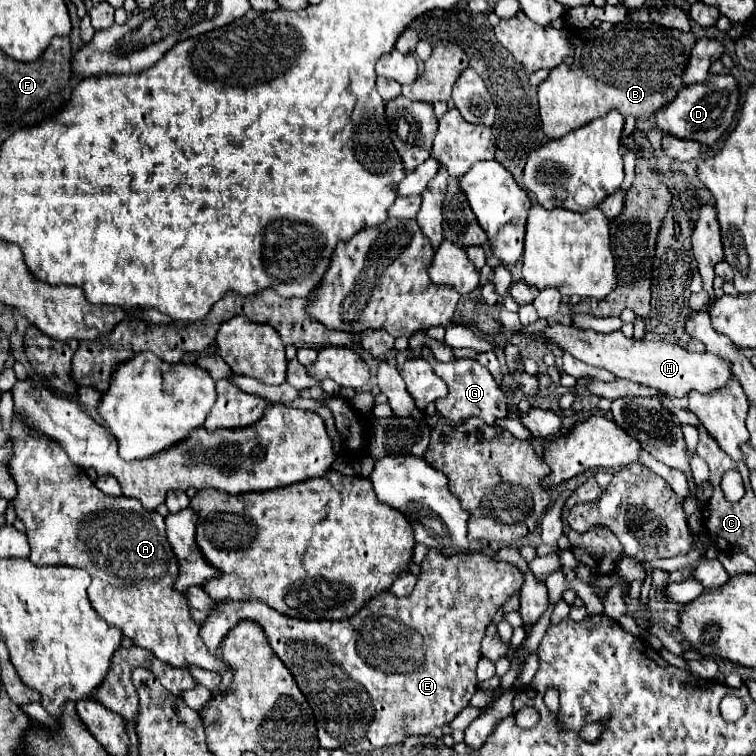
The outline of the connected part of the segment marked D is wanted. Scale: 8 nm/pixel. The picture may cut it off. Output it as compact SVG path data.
M711 74L705 82L691 84L687 88L679 90L679 96L663 108L663 112L657 112L655 120L657 126L663 132L669 132L673 136L697 140L705 146L715 146L717 140L729 130L729 126L735 120L735 112L739 108L739 82L731 74Z

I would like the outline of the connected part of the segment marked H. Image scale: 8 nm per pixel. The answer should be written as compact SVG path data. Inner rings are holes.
M547 326L541 334L535 334L539 338L545 338L549 342L555 342L561 350L569 352L577 360L605 368L613 372L617 378L625 378L649 388L657 388L665 392L667 396L675 398L685 398L689 392L697 390L701 394L711 394L723 386L727 386L733 378L731 364L723 360L721 356L703 352L689 352L687 348L681 348L671 342L651 342L647 338L625 338L623 332L609 332L609 334L599 334L595 330L581 330L575 326Z

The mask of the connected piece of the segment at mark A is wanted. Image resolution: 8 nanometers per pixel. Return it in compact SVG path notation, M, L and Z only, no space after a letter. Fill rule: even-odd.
M13 420L11 422L11 440L13 440L13 454L7 462L7 470L11 474L11 478L15 480L17 484L17 496L13 500L13 506L15 506L15 512L17 512L17 518L23 520L25 524L25 530L27 530L27 538L29 538L29 544L31 544L31 564L35 566L75 566L75 568L83 568L91 574L91 586L89 586L89 600L95 608L95 612L113 628L119 628L125 636L129 636L133 640L135 646L141 646L141 648L147 648L149 652L153 652L159 660L163 660L165 664L169 666L175 666L175 668L189 668L189 666L197 666L197 668L205 668L205 670L215 670L215 672L225 672L229 670L227 662L223 660L223 656L217 656L217 654L211 654L207 650L207 646L203 644L203 638L199 634L199 624L191 618L189 614L189 602L183 594L179 594L173 584L179 576L179 560L167 540L167 534L165 534L165 520L163 516L159 516L157 512L147 512L139 500L135 498L127 498L127 496L109 496L109 494L103 494L91 480L89 476L75 464L71 464L69 456L63 452L63 448L59 448L57 442L49 440L47 436L39 434L35 436L35 432L31 432L31 428L23 428L23 424L19 424L19 420Z

